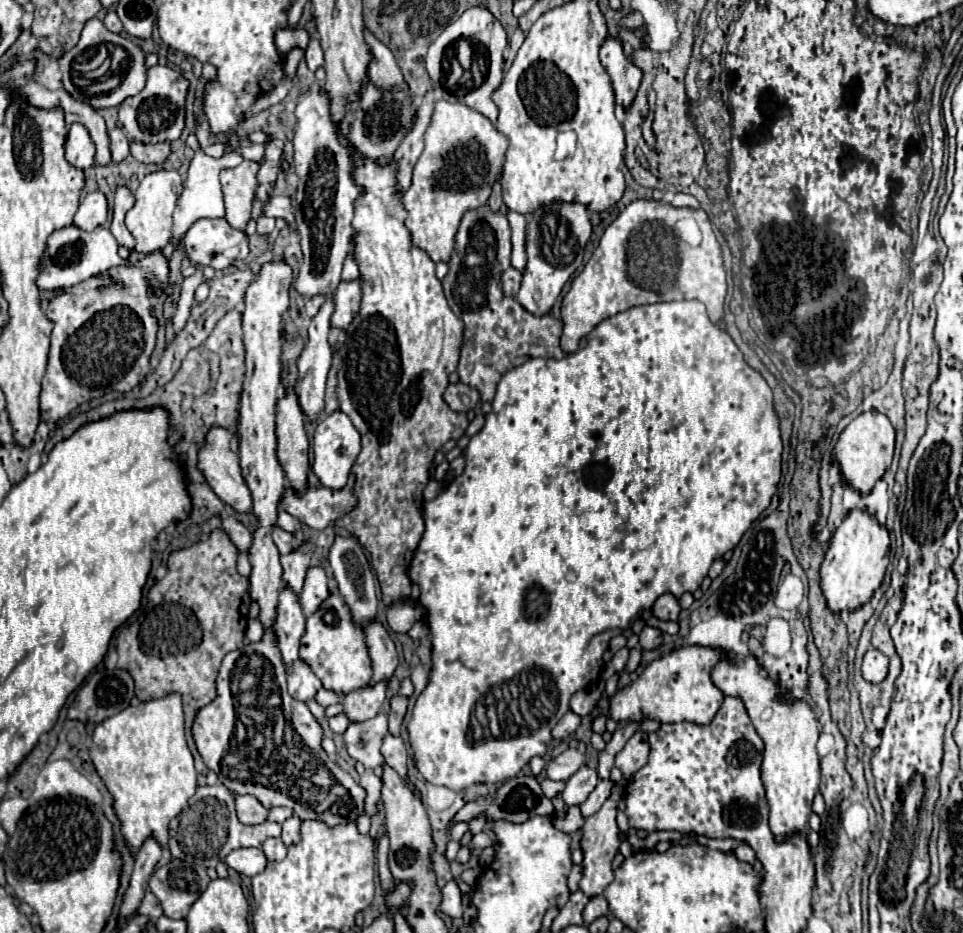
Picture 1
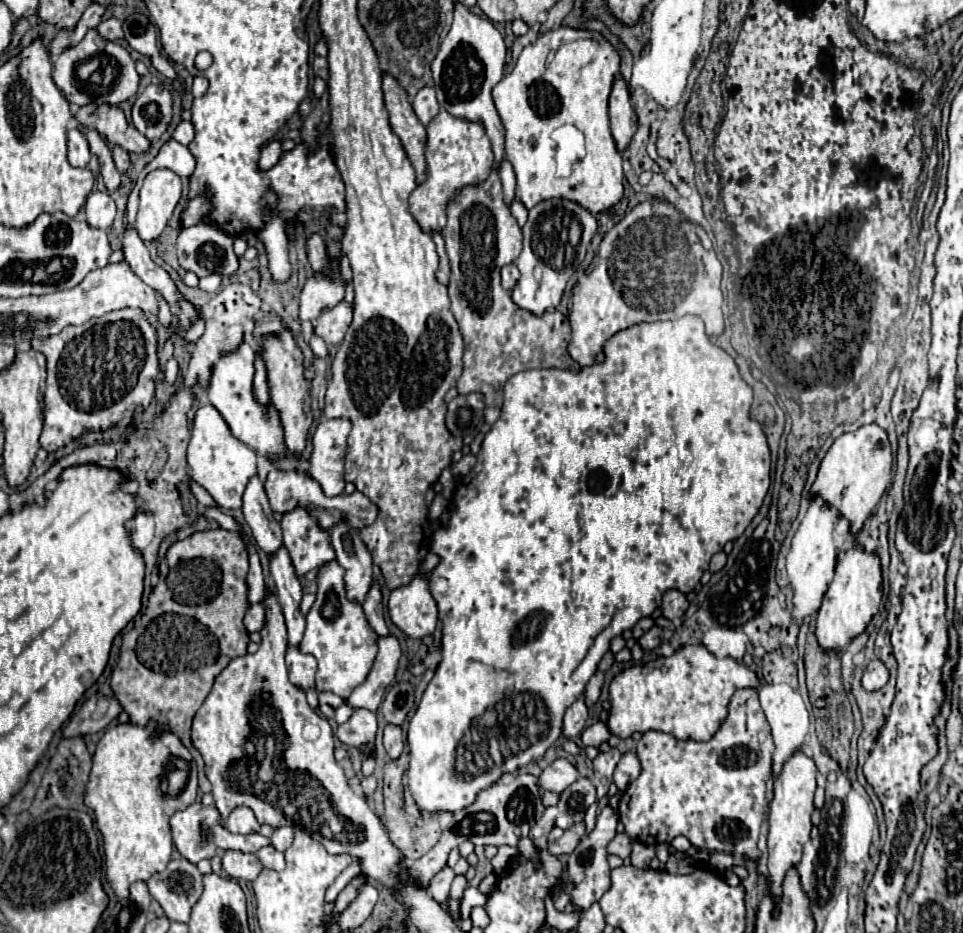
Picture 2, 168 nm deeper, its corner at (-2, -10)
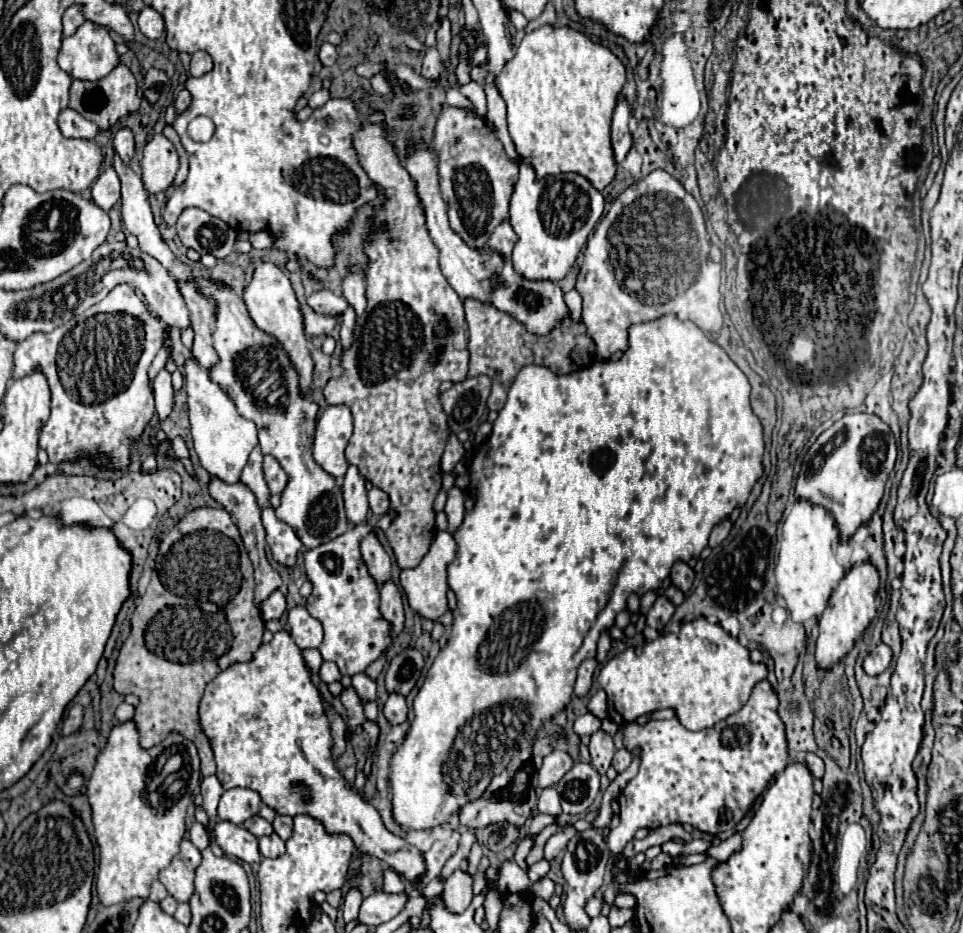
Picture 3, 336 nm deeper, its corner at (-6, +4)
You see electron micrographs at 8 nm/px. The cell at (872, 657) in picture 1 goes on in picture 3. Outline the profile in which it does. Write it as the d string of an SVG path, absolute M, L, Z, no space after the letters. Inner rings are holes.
M878 644L864 658L864 670L870 676L878 676L878 674L882 674L890 666L890 660L892 660L892 650L886 644Z

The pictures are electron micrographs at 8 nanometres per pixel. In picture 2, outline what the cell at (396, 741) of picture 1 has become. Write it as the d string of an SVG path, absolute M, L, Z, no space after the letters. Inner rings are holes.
M388 724L388 726L384 728L384 748L386 748L386 752L388 752L388 756L390 756L392 760L400 758L402 748L404 748L400 726L390 726L390 724Z

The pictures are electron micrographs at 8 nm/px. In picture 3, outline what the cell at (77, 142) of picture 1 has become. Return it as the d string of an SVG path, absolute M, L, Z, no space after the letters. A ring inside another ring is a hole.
M64 108L58 116L58 128L66 138L86 138L92 140L98 134L98 126L86 120L82 114L72 108Z

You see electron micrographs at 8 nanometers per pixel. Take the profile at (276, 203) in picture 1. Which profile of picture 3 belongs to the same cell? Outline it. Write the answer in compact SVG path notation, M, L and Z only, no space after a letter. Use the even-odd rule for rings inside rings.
M352 272L344 278L344 298L354 308L356 316L360 316L366 310L366 282L358 272Z

